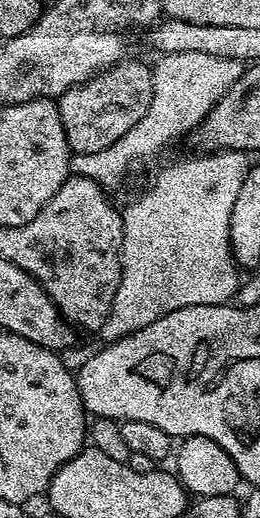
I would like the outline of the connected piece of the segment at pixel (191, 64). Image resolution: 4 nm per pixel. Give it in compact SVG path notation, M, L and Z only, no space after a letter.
M205 52L164 54L158 60L160 62L153 66L153 101L149 104L149 112L145 112L121 140L109 144L109 148L101 148L101 152L92 154L72 153L70 173L74 177L91 178L104 188L117 185L135 158L142 154L159 154L182 134L190 135L237 77L236 62L205 56Z

